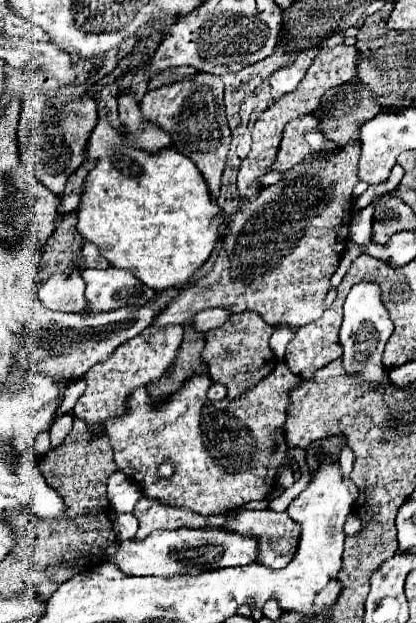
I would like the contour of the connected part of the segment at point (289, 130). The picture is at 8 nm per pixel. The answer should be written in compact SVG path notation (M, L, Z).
M313 115L293 119L283 129L283 139L277 151L277 159L271 165L271 171L285 171L291 169L291 165L297 165L307 153L311 153L309 143L305 141L305 131L321 131L319 121L315 121Z

